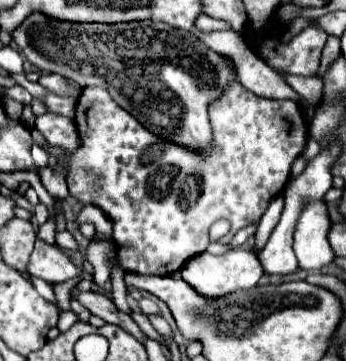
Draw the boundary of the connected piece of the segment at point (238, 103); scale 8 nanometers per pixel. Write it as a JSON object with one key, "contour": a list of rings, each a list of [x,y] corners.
{"contour":[[[234,77],[222,95],[208,105],[214,141],[202,151],[182,149],[170,141],[154,137],[130,113],[126,113],[106,89],[86,87],[80,93],[74,123],[78,127],[78,149],[66,151],[52,147],[38,129],[32,129],[32,139],[56,161],[66,161],[66,185],[74,199],[84,205],[102,209],[114,225],[114,243],[118,247],[118,263],[128,273],[138,275],[172,275],[190,257],[206,251],[210,241],[210,225],[218,219],[230,221],[230,231],[220,241],[230,241],[242,227],[260,221],[268,201],[282,193],[290,177],[290,167],[302,155],[306,145],[306,121],[298,101],[262,99],[246,91]]]}

